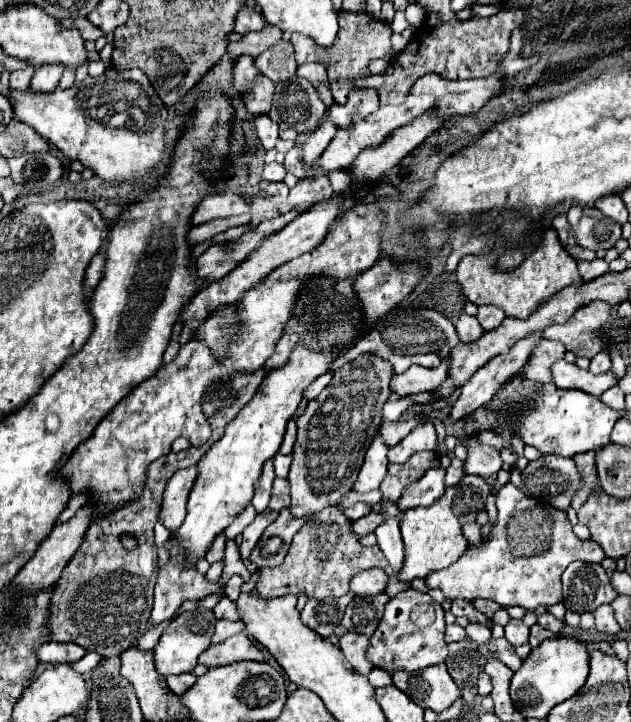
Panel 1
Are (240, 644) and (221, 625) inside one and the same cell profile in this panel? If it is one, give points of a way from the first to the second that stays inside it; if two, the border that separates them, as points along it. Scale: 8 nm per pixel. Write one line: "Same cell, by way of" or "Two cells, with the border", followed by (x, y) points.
Two cells, with the border (213, 643), (224, 642), (224, 640), (227, 640), (228, 638), (231, 638), (232, 636), (235, 636), (236, 634), (245, 631)

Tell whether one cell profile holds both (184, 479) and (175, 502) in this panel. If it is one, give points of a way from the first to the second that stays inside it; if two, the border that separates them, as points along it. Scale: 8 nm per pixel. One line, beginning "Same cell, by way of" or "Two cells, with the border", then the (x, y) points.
Same cell, by way of (177, 492), (179, 500)

